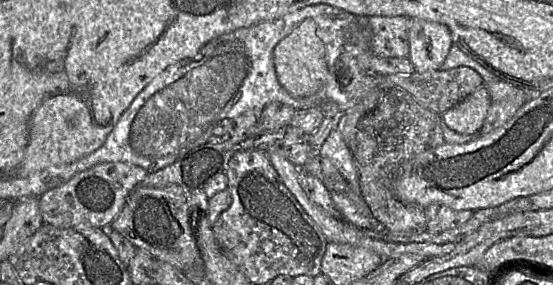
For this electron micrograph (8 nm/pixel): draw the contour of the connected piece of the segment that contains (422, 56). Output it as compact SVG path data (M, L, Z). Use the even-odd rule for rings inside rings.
M411 18L409 58L417 72L439 70L453 44L449 28L441 23Z

